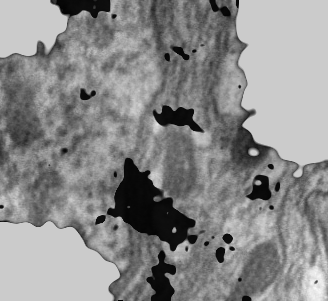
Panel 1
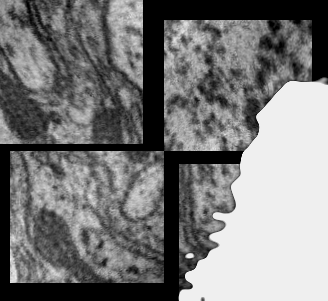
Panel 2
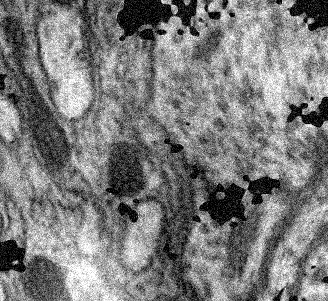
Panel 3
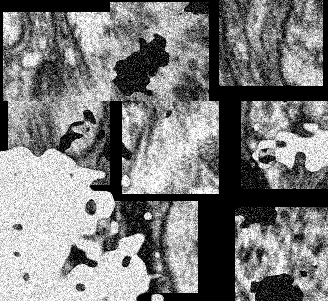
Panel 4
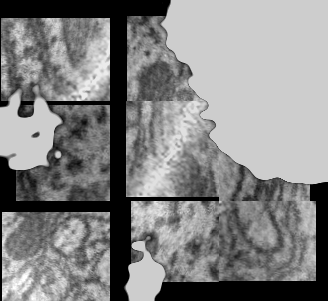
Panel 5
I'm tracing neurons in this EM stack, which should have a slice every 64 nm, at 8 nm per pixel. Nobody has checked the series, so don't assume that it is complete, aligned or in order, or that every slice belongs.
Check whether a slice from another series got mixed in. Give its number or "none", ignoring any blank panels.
none

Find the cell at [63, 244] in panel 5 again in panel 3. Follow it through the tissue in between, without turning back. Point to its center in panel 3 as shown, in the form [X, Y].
[4, 113]

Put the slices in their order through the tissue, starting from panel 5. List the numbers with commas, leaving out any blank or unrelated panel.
5, 3, 2, 1, 4

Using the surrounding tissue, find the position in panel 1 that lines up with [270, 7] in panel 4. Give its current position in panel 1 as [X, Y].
[174, 13]

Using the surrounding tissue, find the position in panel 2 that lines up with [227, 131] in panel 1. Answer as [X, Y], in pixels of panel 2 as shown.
[49, 106]

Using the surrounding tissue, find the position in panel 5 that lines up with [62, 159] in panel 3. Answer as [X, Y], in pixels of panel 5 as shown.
[14, 255]

